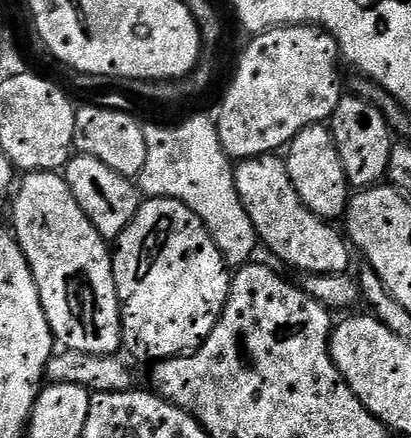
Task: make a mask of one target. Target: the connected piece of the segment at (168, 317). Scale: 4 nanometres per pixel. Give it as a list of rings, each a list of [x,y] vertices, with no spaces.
[[[146,198],[139,205],[136,216],[128,224],[128,228],[124,228],[124,232],[116,239],[112,257],[114,259],[114,279],[116,280],[118,302],[122,305],[122,344],[125,353],[131,354],[131,356],[129,355],[131,359],[139,358],[140,361],[147,362],[147,364],[162,362],[165,358],[178,358],[182,354],[189,354],[202,346],[204,340],[208,340],[212,328],[216,328],[216,324],[226,307],[226,301],[230,295],[232,270],[231,267],[227,266],[224,256],[216,248],[212,236],[206,231],[205,224],[183,202],[177,202],[174,198]]]

